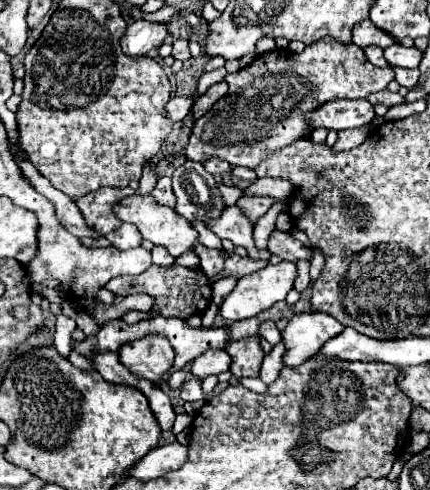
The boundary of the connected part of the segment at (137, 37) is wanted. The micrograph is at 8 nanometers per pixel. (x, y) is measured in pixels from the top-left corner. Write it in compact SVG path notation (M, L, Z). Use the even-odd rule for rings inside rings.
M135 20L127 26L125 36L121 38L121 50L127 56L143 56L153 48L159 48L167 36L167 26L161 22Z

